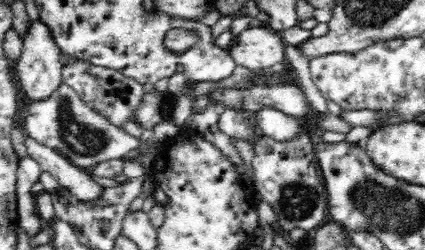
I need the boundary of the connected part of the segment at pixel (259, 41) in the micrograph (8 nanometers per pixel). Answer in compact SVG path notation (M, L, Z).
M261 22L244 29L228 51L237 65L249 69L267 69L286 64L284 40Z

